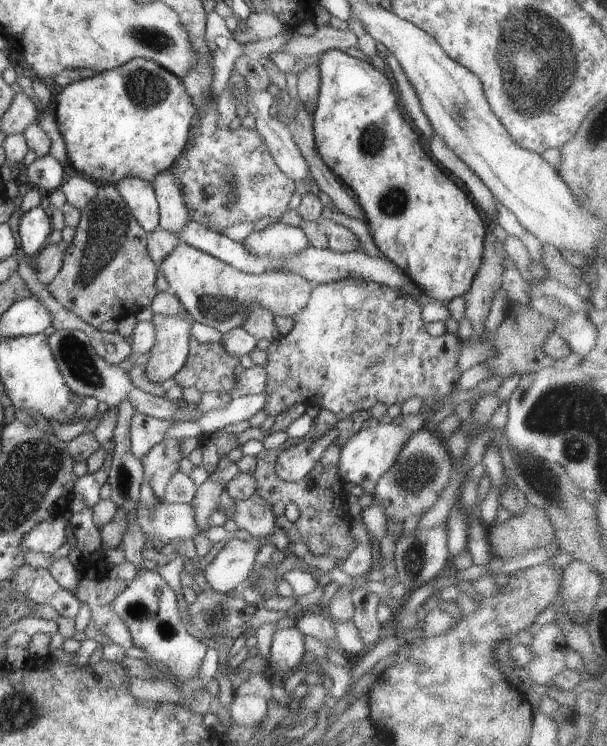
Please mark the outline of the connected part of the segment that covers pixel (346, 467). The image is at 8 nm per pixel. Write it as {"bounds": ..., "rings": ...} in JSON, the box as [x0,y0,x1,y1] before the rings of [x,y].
{"bounds":[339,424,413,493],"rings":[[[378,424],[354,434],[343,447],[339,457],[339,476],[346,482],[362,488],[365,493],[374,491],[378,480],[396,463],[401,449],[412,439],[413,433],[403,425]]]}

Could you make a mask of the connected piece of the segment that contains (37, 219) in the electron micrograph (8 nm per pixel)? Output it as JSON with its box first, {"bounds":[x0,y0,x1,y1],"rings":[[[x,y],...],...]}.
{"bounds":[18,206,52,256],"rings":[[[40,206],[22,214],[18,236],[26,255],[36,256],[48,246],[52,224],[49,211]]]}

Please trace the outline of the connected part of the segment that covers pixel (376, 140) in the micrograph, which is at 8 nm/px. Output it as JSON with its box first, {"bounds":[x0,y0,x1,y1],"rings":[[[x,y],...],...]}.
{"bounds":[313,50,489,303],"rings":[[[330,50],[323,53],[320,63],[318,64],[320,74],[319,98],[313,113],[313,134],[315,137],[315,148],[321,160],[330,168],[330,171],[338,176],[341,182],[351,188],[359,197],[358,202],[365,213],[365,220],[369,226],[370,235],[373,237],[374,243],[377,245],[379,252],[394,264],[412,283],[432,300],[442,303],[450,303],[454,298],[464,296],[471,288],[474,276],[478,273],[483,260],[484,240],[489,232],[489,224],[486,218],[475,206],[469,194],[466,194],[438,164],[424,154],[424,150],[420,148],[420,136],[412,130],[412,126],[404,120],[400,106],[398,106],[398,96],[394,92],[392,81],[380,71],[376,70],[367,60],[358,60],[352,58],[344,51]]]}

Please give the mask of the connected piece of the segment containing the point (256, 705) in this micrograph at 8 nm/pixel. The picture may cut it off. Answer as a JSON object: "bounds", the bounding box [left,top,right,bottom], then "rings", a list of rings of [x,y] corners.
{"bounds":[230,694,268,730],"rings":[[[235,694],[230,706],[232,711],[231,720],[233,721],[233,724],[238,725],[239,728],[245,726],[249,730],[252,730],[259,726],[259,724],[266,718],[268,714],[268,704],[262,696]]]}

